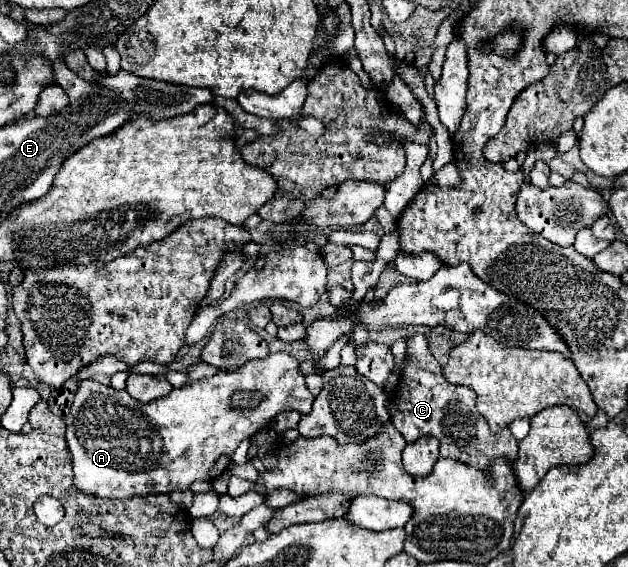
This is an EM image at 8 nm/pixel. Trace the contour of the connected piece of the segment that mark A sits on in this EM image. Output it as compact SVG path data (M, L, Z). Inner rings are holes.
M270 353L264 359L244 363L236 371L220 371L212 377L186 383L184 387L150 403L139 403L130 399L126 391L116 391L110 385L86 379L80 383L72 409L66 417L66 441L74 465L74 485L88 495L104 499L186 491L196 479L210 481L222 475L236 447L246 437L268 427L278 413L298 411L308 415L312 411L312 403L314 395L306 387L300 363L288 353Z

